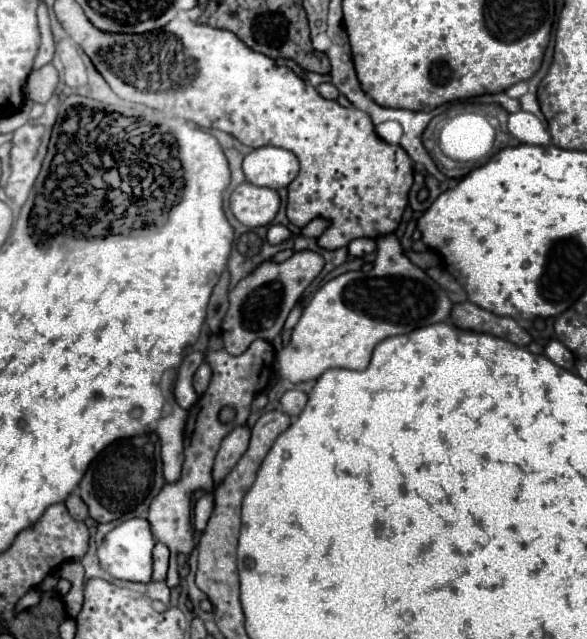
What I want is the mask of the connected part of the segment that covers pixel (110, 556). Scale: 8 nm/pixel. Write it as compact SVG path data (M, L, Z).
M132 518L106 534L104 542L98 546L98 560L102 568L118 580L152 582L152 548L154 536L150 530L150 522L146 518Z

